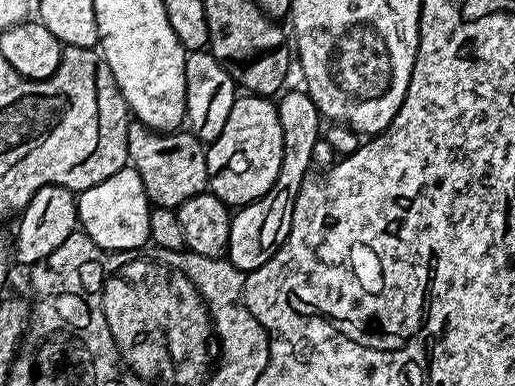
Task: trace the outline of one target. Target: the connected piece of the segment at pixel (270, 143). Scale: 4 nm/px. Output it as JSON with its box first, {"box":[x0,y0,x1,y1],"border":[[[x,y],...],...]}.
{"box":[205,93,283,209],"border":[[[252,93],[237,97],[231,105],[223,133],[220,133],[213,143],[208,144],[205,160],[209,178],[208,190],[215,197],[219,197],[219,201],[223,201],[226,207],[240,209],[268,193],[271,185],[275,185],[275,177],[279,177],[279,165],[283,161],[283,129],[279,125],[276,102],[272,98]]]}

